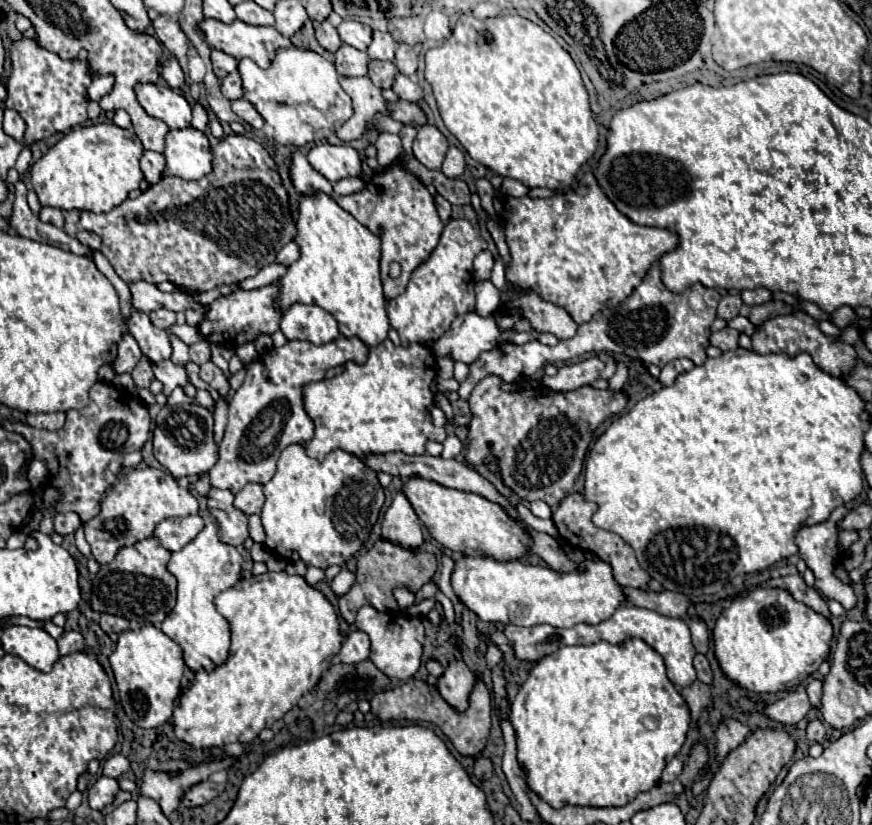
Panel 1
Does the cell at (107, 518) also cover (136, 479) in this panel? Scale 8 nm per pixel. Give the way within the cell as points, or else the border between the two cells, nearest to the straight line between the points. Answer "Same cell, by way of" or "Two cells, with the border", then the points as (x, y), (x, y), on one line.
Same cell, by way of (120, 501)

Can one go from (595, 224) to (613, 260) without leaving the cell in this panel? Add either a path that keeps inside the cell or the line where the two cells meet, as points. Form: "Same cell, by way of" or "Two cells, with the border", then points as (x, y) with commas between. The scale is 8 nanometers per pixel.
Same cell, by way of (604, 259)

